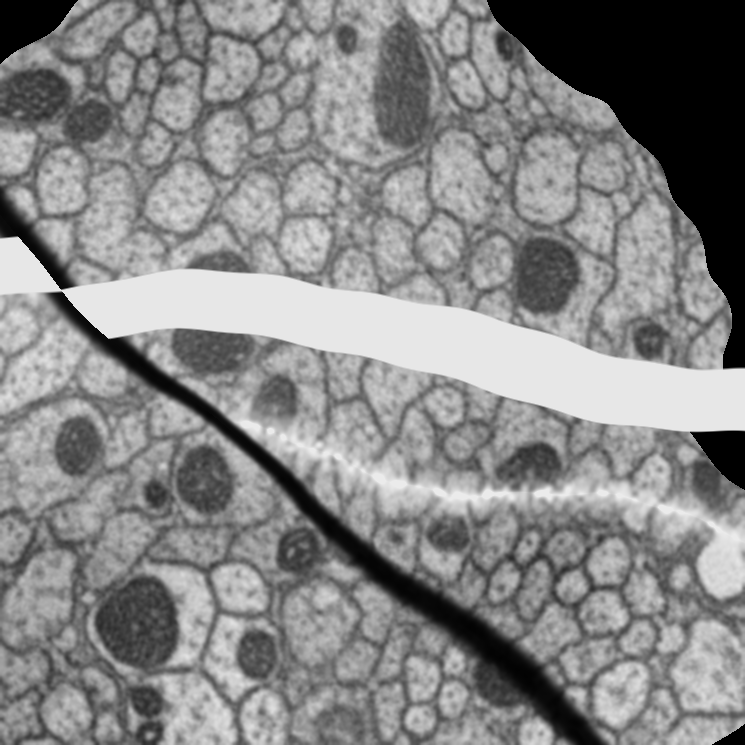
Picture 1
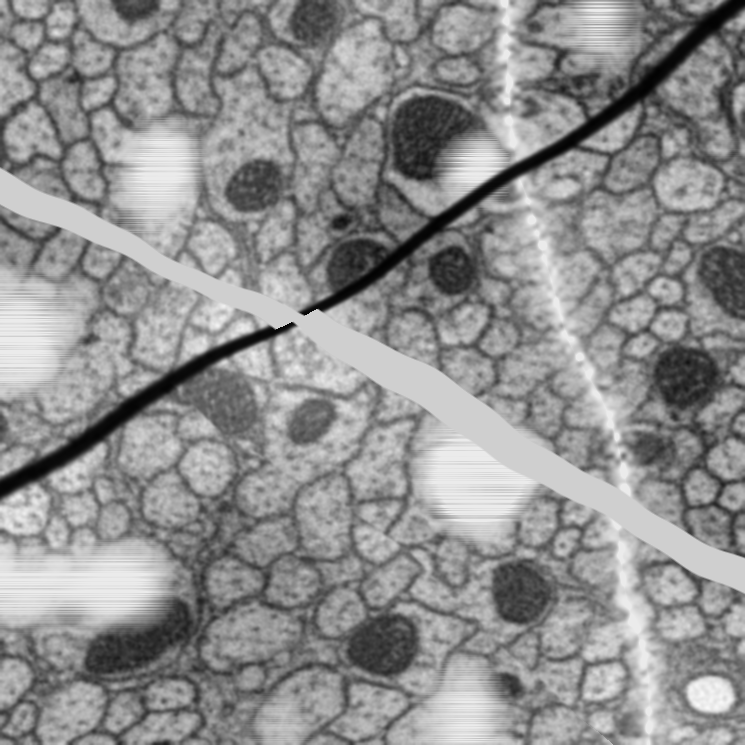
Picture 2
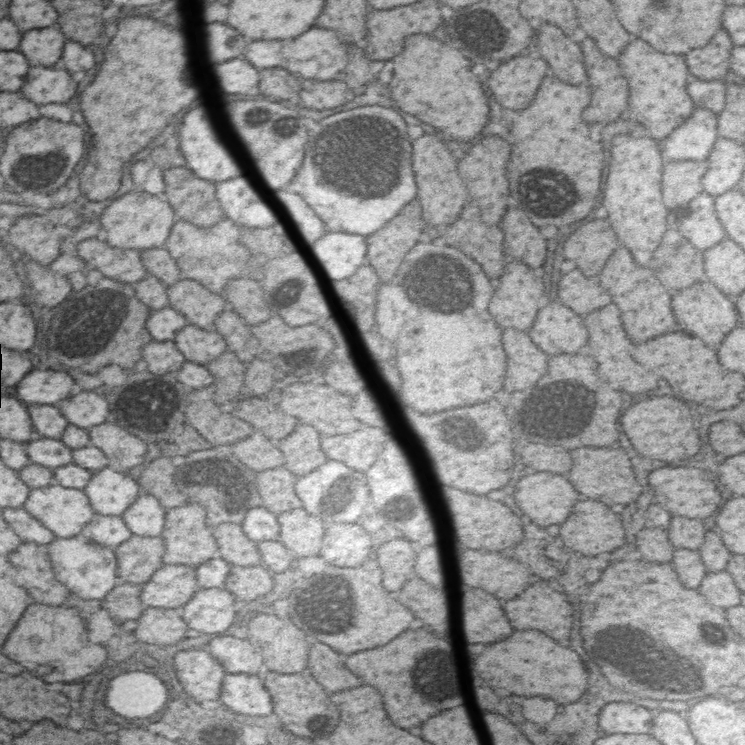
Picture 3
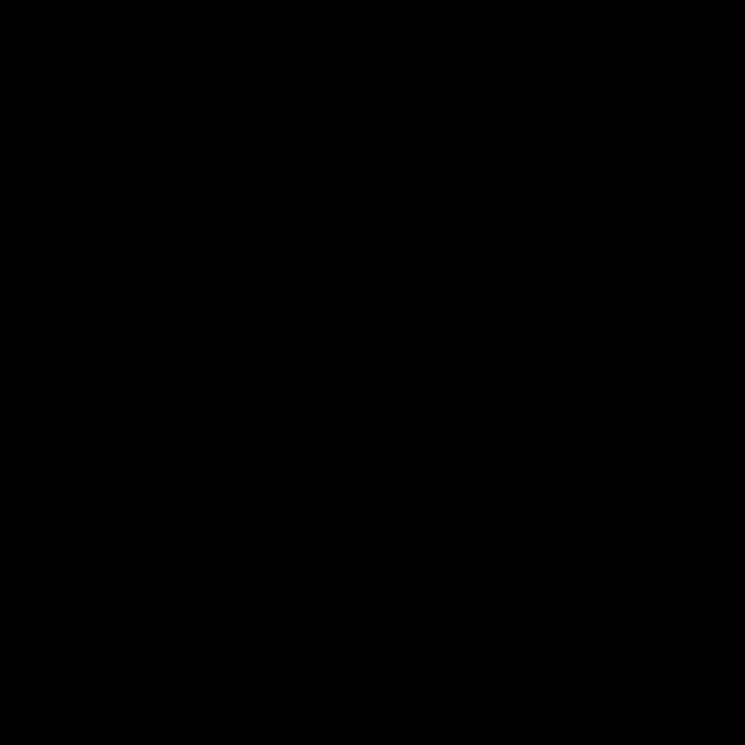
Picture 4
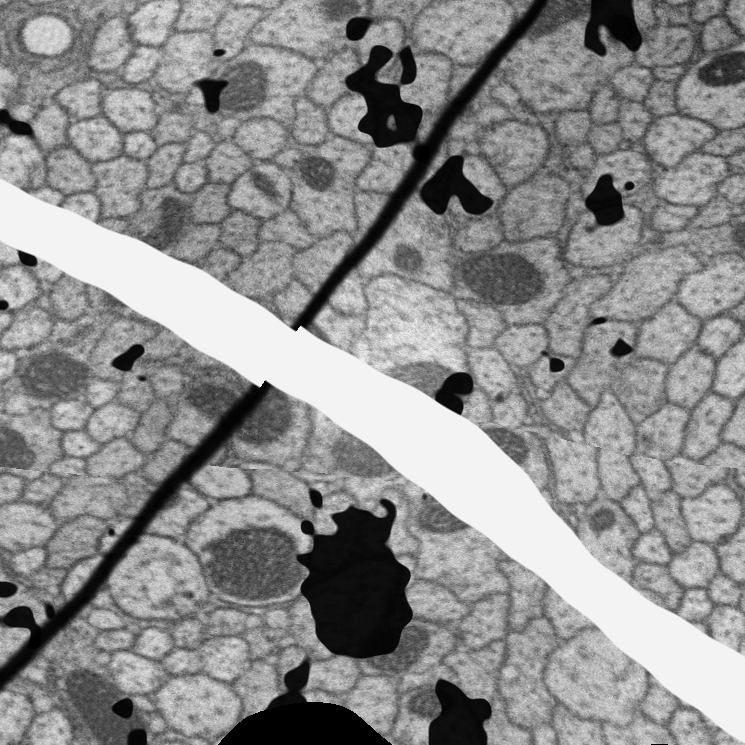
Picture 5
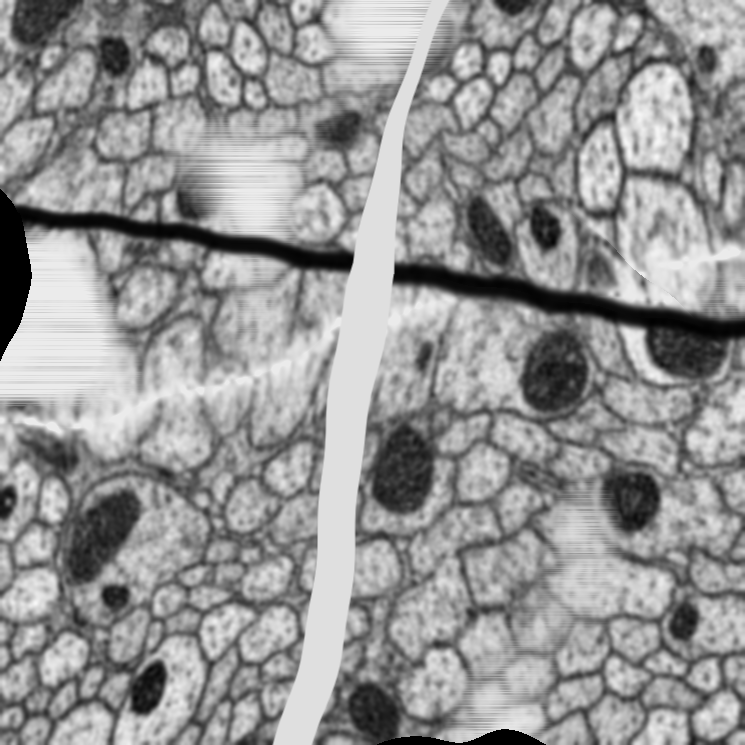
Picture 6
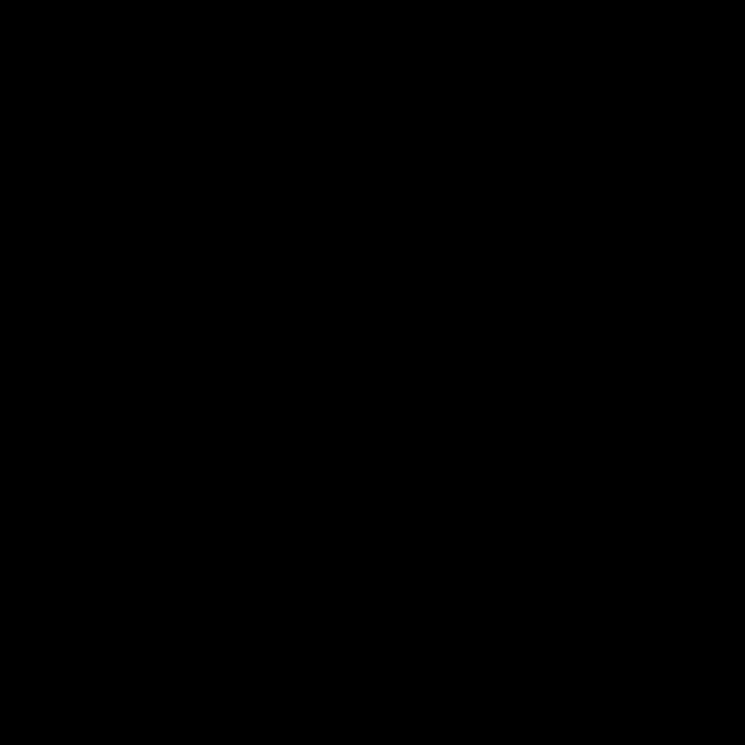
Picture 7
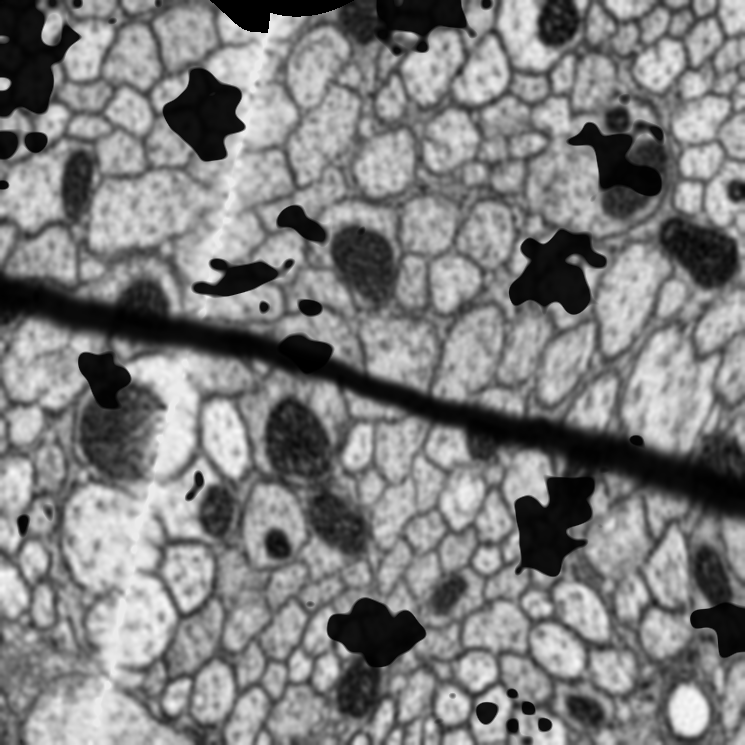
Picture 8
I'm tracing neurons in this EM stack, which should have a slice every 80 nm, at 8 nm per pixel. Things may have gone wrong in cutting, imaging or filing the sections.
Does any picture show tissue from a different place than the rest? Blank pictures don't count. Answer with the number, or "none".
none

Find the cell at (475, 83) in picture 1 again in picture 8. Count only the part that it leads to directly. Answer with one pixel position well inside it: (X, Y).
(689, 198)

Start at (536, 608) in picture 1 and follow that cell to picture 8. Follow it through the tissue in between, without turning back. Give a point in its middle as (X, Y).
(513, 579)

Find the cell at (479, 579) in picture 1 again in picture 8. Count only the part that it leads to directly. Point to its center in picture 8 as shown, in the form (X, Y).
(455, 552)

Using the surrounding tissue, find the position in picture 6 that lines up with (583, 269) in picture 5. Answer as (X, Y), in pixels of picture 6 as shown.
(401, 549)

